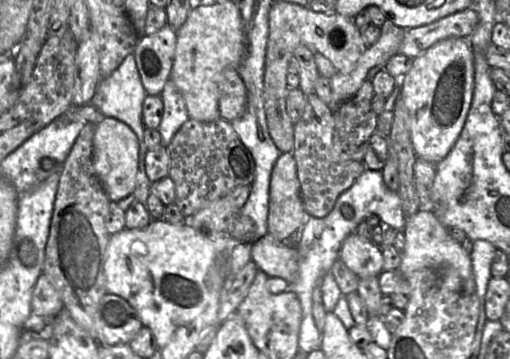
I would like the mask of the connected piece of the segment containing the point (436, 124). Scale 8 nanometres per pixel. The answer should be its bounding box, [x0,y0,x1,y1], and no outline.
[401,39,474,164]

